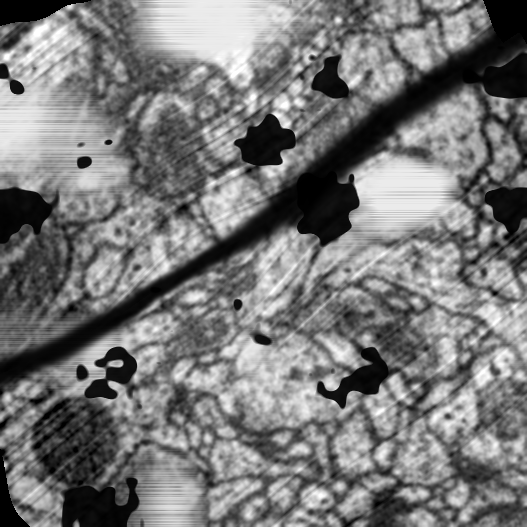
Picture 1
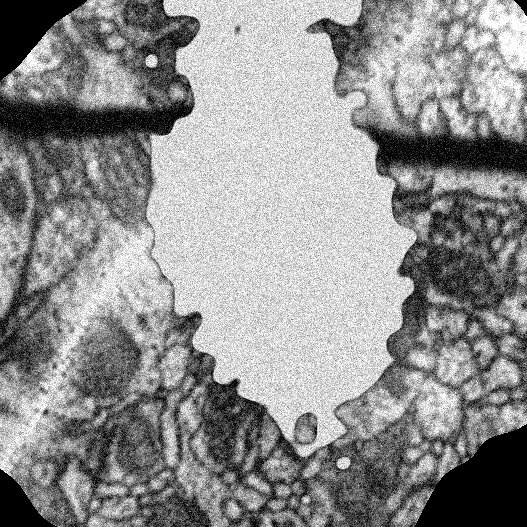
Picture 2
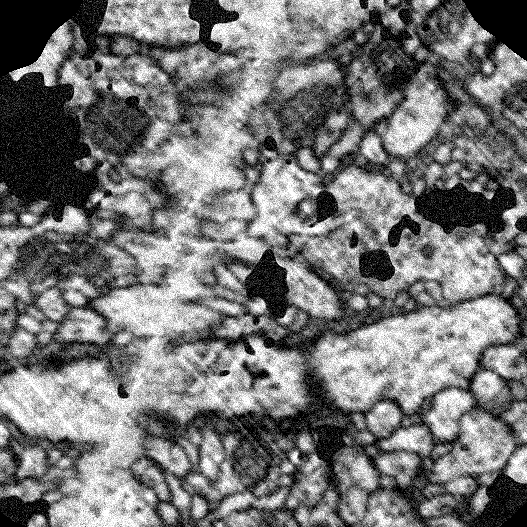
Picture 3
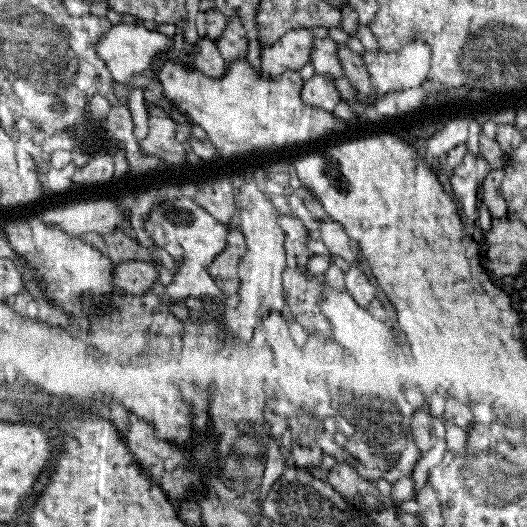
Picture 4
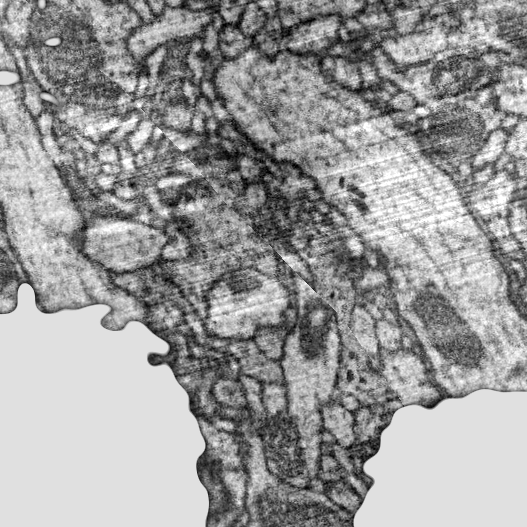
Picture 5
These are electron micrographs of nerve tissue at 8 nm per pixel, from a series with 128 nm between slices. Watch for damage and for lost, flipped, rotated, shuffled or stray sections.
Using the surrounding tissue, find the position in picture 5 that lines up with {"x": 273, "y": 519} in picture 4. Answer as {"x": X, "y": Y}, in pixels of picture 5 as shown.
{"x": 258, "y": 526}

